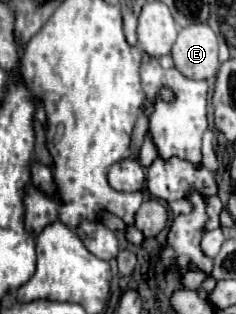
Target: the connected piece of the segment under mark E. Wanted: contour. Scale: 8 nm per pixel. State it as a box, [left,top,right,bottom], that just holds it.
[170,23,220,79]

